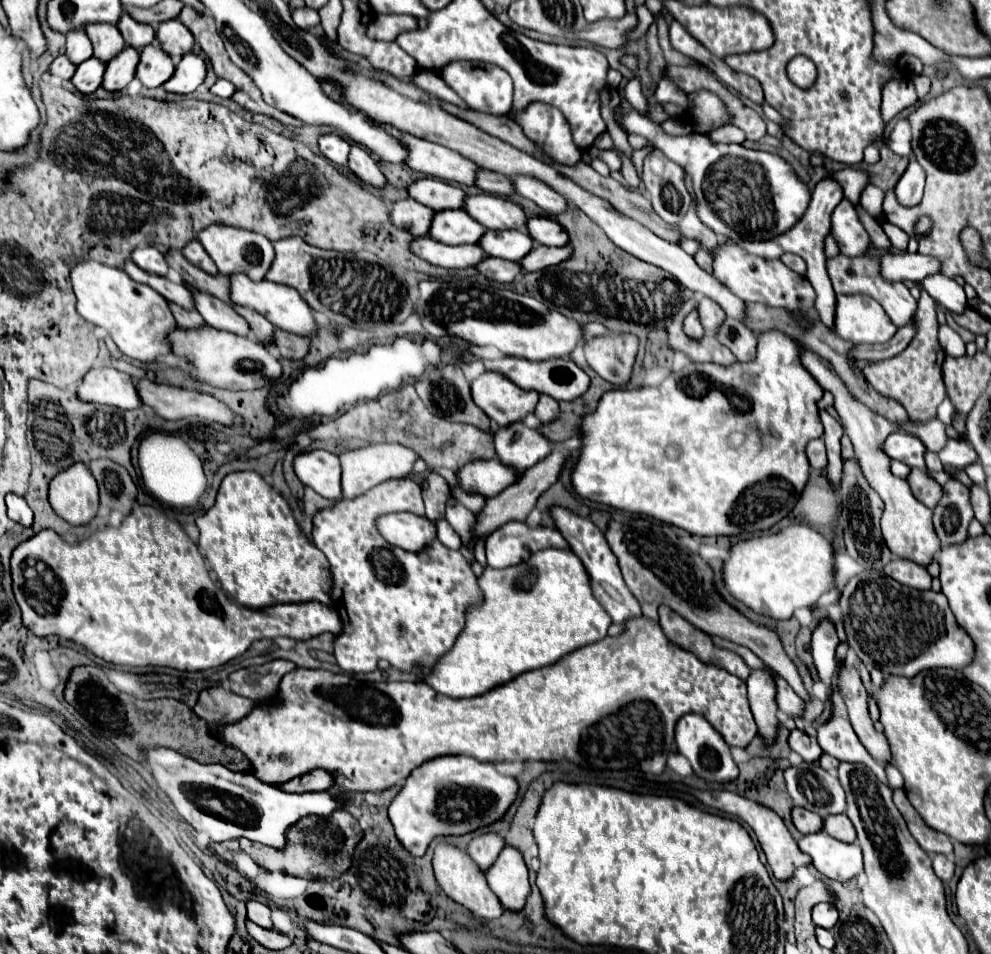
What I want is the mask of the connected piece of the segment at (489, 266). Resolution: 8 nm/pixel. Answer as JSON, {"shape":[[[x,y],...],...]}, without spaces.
{"shape":[[[487,258],[483,260],[483,264],[477,264],[475,268],[479,274],[495,282],[513,282],[513,278],[521,272],[521,266],[517,262],[509,262],[501,258]]]}

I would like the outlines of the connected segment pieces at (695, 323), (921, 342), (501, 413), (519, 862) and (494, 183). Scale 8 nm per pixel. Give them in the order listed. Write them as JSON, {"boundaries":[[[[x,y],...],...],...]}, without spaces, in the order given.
{"boundaries":[[[[691,312],[687,318],[685,318],[685,322],[683,322],[683,332],[689,336],[689,338],[701,338],[705,332],[701,332],[703,328],[701,328],[701,322],[699,322],[699,318],[697,318],[697,312]]],[[[921,290],[919,306],[913,320],[915,320],[915,336],[909,342],[909,346],[903,352],[895,354],[893,358],[871,362],[869,366],[863,368],[863,376],[879,394],[891,400],[899,400],[899,404],[903,404],[903,408],[907,410],[911,422],[927,422],[937,416],[935,410],[945,400],[947,394],[939,370],[939,342],[937,342],[939,324],[935,318],[935,300],[931,300],[931,296],[925,290]]],[[[483,372],[471,382],[475,404],[499,426],[507,426],[531,414],[537,406],[539,394],[535,390],[521,390],[501,372]]],[[[505,846],[495,864],[485,872],[489,888],[499,896],[505,910],[521,910],[529,894],[527,864],[521,850]]],[[[481,170],[477,174],[477,188],[489,194],[497,194],[497,196],[511,196],[515,192],[513,180],[509,176],[503,176],[491,170]]]]}

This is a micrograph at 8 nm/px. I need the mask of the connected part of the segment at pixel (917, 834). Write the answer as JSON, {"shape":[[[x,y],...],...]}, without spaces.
{"shape":[[[895,788],[893,790],[893,800],[899,808],[899,812],[903,814],[905,822],[907,822],[907,828],[909,832],[913,834],[913,838],[919,842],[919,846],[933,854],[933,852],[939,852],[939,854],[945,854],[945,856],[951,856],[953,854],[953,844],[951,844],[951,838],[947,834],[941,834],[933,828],[929,828],[925,824],[925,820],[919,816],[919,812],[911,806],[911,802],[907,800],[905,796],[905,790],[901,788]]]}

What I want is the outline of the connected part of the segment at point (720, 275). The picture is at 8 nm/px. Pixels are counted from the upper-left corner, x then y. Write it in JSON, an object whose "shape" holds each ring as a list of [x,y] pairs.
{"shape":[[[731,240],[715,256],[713,276],[723,286],[731,288],[731,292],[735,292],[735,296],[739,296],[741,300],[747,300],[747,302],[763,302],[767,306],[791,308],[791,310],[793,308],[809,310],[811,304],[815,302],[815,290],[813,290],[813,286],[809,284],[807,278],[789,270],[781,260],[765,260],[765,258],[751,256],[751,254],[743,252],[741,248],[737,248]]]}

